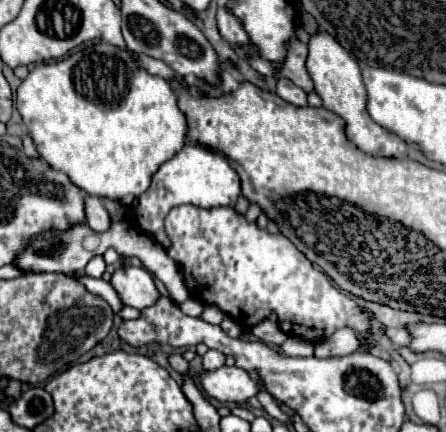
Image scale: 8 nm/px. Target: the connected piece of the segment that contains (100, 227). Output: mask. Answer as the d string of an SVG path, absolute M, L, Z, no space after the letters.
M88 195L88 227L92 231L108 231L112 225L112 219L108 215L108 211L102 205L102 199L96 195Z

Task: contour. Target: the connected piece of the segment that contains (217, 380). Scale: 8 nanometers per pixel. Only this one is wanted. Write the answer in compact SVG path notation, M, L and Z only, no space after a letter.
M220 367L200 375L202 389L222 403L244 403L260 391L260 385L240 367Z

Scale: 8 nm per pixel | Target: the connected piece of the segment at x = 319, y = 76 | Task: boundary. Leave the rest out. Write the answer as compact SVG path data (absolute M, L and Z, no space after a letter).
M316 31L314 35L310 35L306 69L308 69L308 75L314 81L314 91L324 101L324 107L334 111L336 115L340 115L344 119L346 135L352 139L352 143L356 143L356 147L360 147L362 151L372 153L372 155L406 157L406 147L408 145L400 137L396 137L394 133L380 127L368 115L368 111L366 111L366 89L364 89L364 83L362 83L360 67L358 67L356 59L350 57L344 51L344 47L340 47L340 43L332 35L328 35L324 31Z

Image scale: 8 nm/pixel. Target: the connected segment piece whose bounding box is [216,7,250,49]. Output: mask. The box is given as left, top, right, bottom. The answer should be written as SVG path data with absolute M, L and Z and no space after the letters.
M218 7L218 13L216 13L216 21L218 21L218 31L220 35L236 49L238 45L244 45L250 41L248 33L244 31L240 19L228 9L228 7Z

